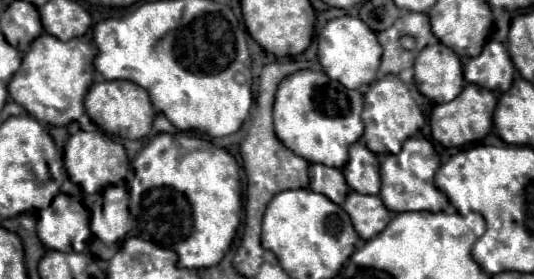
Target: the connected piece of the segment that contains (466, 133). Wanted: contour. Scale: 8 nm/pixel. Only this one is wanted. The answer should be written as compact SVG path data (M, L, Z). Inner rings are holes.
M467 84L455 100L445 102L445 104L437 104L433 108L433 112L431 112L433 138L439 144L443 144L445 148L457 148L457 146L465 146L465 144L483 140L491 130L491 116L493 116L495 104L497 104L497 98L491 90L485 90L475 84Z

